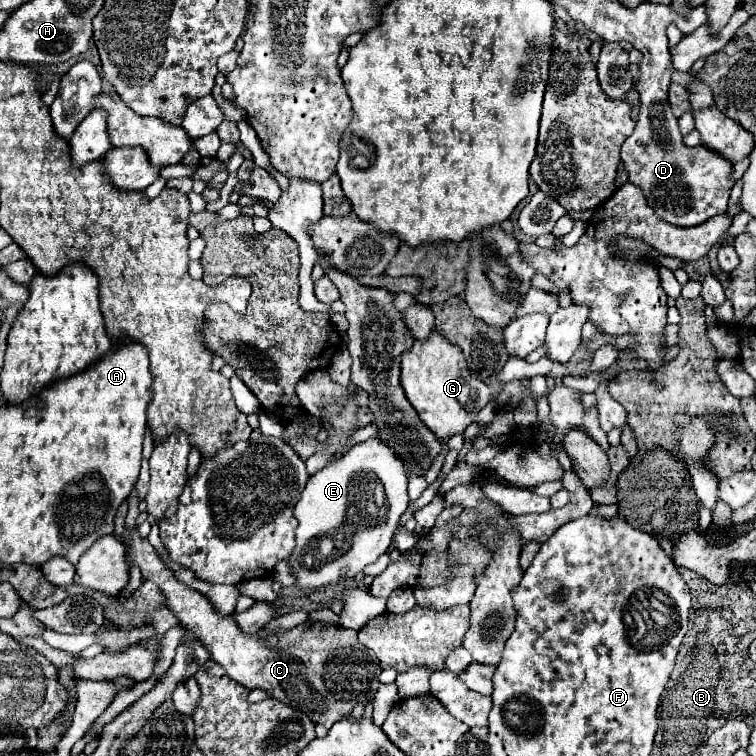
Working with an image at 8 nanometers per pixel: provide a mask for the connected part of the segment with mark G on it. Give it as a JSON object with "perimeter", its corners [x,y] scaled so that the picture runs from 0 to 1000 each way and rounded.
{"perimeter":[[[573,439],[565,450],[549,450],[546,460],[533,468],[530,508],[554,553],[581,579],[612,574],[649,524],[647,511],[623,497],[612,466],[594,455],[581,439]]]}

